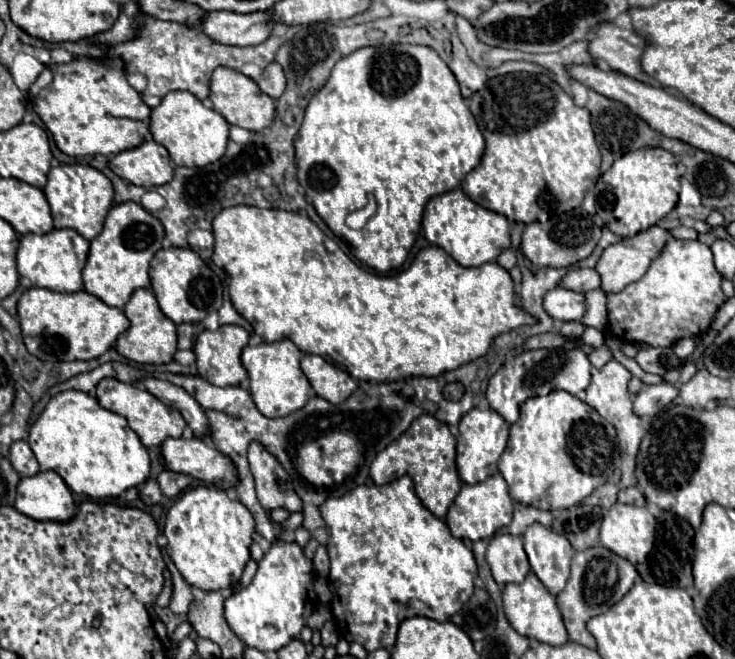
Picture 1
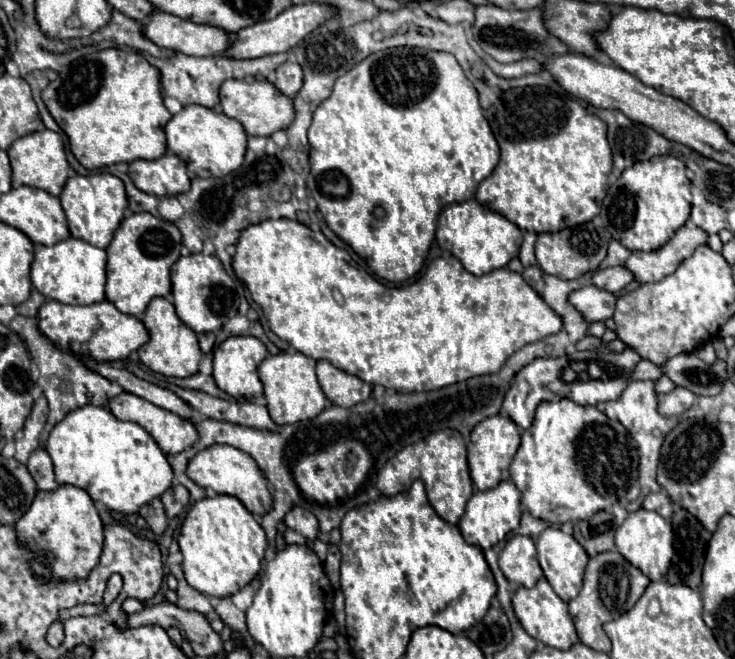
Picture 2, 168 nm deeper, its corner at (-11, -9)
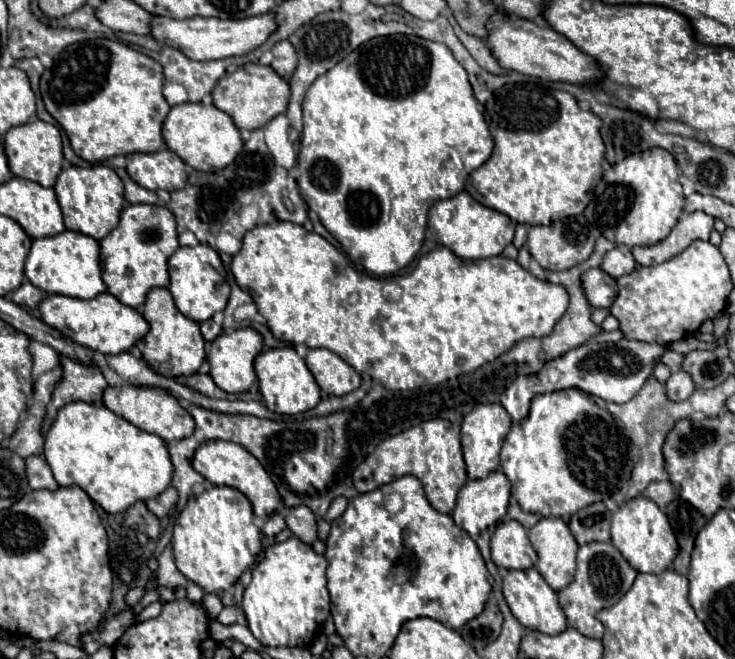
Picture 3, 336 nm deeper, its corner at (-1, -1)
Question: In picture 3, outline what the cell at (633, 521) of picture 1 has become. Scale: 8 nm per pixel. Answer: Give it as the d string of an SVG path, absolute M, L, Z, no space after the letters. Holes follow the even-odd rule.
M636 496L620 506L620 510L612 516L610 534L612 534L612 544L638 572L654 572L654 574L664 572L672 564L678 552L678 544L666 514L652 500L644 496Z

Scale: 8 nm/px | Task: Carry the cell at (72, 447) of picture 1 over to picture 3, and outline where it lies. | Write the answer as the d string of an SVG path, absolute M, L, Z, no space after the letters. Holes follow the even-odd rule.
M86 402L66 404L58 410L44 442L44 458L60 486L80 486L106 512L124 512L138 500L158 496L170 486L172 462L166 442L136 428L106 406Z

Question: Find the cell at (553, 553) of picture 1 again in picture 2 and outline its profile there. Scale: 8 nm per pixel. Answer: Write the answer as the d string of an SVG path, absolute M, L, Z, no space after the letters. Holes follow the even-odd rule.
M548 526L536 540L538 560L546 580L554 592L570 602L582 588L582 576L588 562L588 554L574 540L572 534L564 534L560 528Z

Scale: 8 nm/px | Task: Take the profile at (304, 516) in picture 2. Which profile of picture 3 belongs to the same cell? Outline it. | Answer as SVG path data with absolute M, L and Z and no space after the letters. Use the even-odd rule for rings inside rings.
M294 506L288 510L284 518L286 518L286 526L302 542L312 544L316 540L316 516L310 512L308 506Z

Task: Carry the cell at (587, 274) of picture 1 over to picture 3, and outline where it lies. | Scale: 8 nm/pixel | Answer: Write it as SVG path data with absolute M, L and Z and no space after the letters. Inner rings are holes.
M616 246L614 250L610 250L604 256L604 262L602 262L600 268L606 274L610 274L612 278L618 278L618 276L624 276L624 274L632 272L636 268L636 262L634 262L634 256L630 254L628 246Z

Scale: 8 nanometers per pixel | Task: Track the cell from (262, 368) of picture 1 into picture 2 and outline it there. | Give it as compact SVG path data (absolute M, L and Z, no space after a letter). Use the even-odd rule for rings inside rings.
M286 350L276 356L268 356L258 366L258 376L264 384L264 396L268 412L276 424L294 424L318 416L326 408L326 396L316 380L316 372L302 352Z

